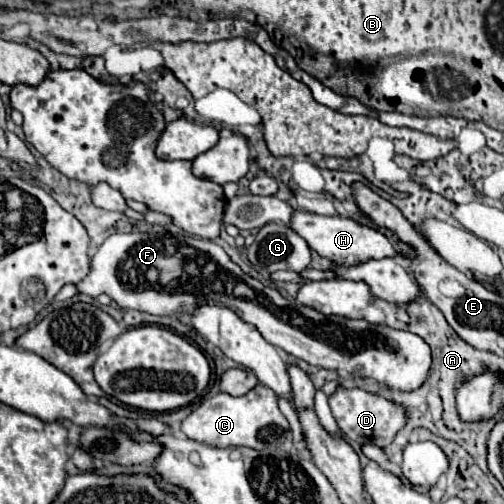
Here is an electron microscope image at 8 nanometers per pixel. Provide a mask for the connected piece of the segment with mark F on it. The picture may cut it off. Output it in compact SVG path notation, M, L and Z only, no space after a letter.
M128 232L128 234L112 234L104 240L104 244L98 248L98 252L92 258L90 274L76 284L76 290L80 294L88 294L96 298L98 294L108 294L122 310L140 310L148 314L158 316L182 316L190 314L200 304L216 304L226 306L234 310L244 322L254 324L260 334L274 344L276 348L306 360L308 364L324 370L334 372L346 372L360 378L372 378L378 384L384 384L392 390L418 390L422 382L428 378L430 372L430 346L416 334L406 330L394 330L390 326L370 324L366 320L352 320L352 318L338 318L338 316L324 316L314 308L302 306L300 308L292 302L288 302L274 286L266 286L260 280L248 276L242 272L238 264L230 260L230 256L220 248L218 244L202 238L192 238L182 232L170 234L170 232Z

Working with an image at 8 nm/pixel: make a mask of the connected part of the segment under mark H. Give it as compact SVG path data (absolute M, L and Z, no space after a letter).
M296 210L290 228L294 228L306 242L308 246L318 252L320 256L332 260L338 266L358 266L362 262L368 262L370 258L380 260L386 256L398 256L400 252L396 246L376 228L364 226L352 218L344 216L320 216L320 214L310 214L304 210Z

